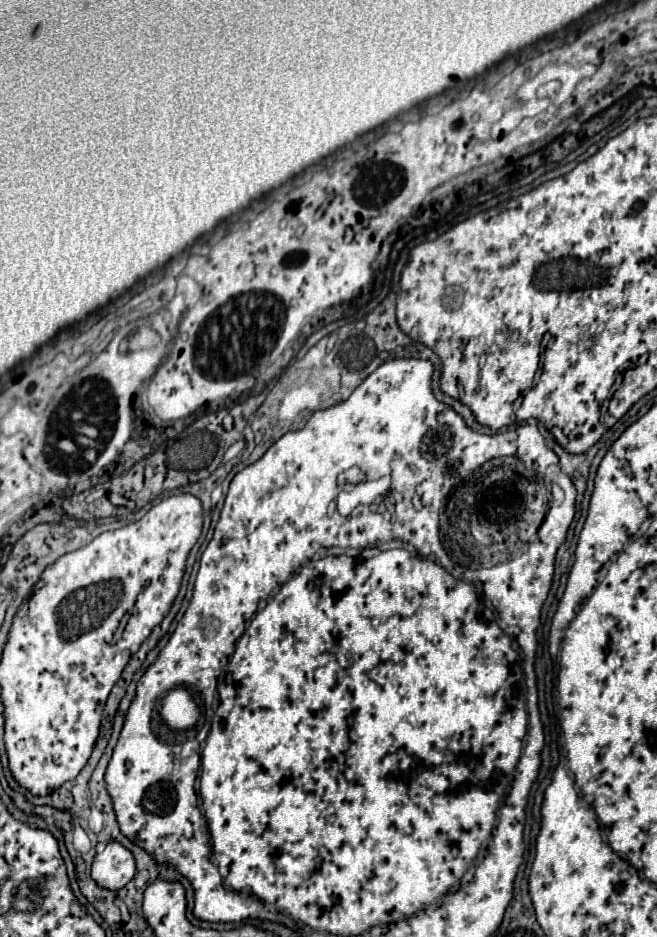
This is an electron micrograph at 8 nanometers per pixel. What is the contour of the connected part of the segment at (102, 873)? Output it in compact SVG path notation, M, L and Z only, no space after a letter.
M108 841L94 857L92 879L104 889L122 889L136 873L134 855L118 841Z

